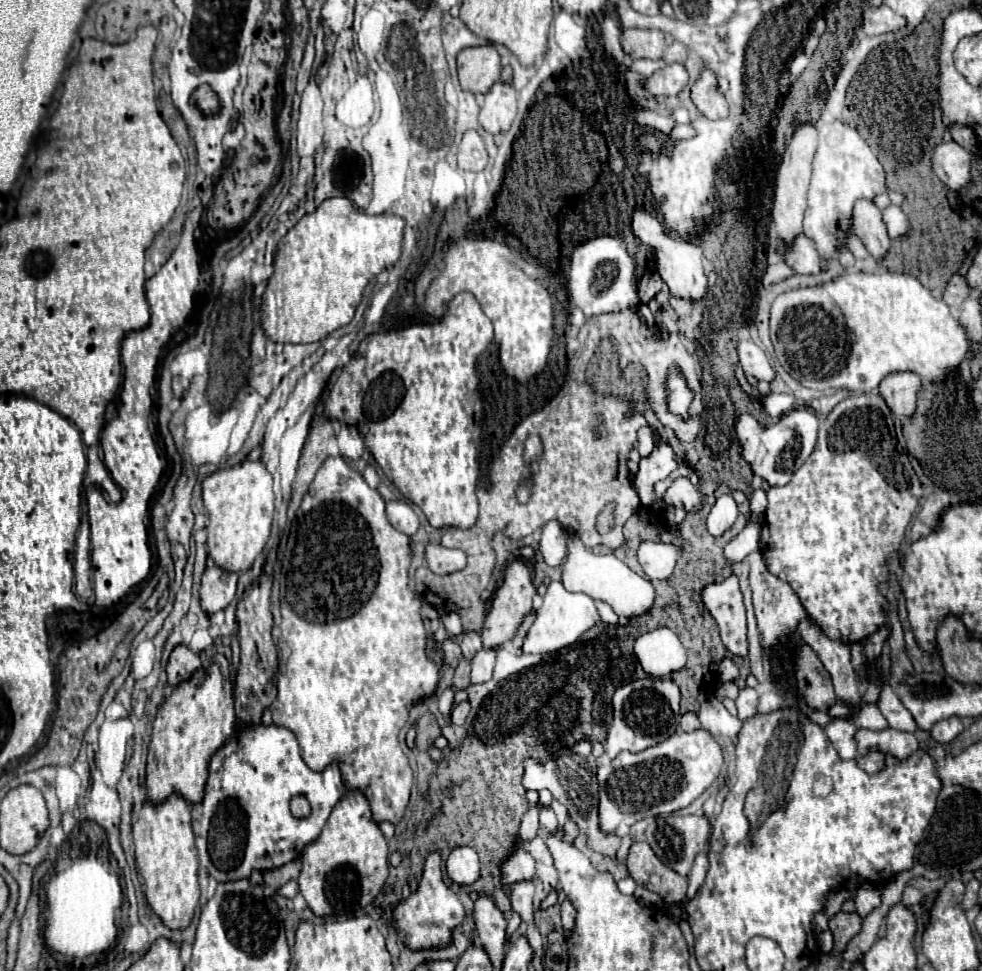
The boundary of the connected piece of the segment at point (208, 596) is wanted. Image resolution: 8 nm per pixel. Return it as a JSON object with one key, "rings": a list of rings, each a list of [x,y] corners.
{"rings":[[[209,566],[201,580],[201,608],[205,614],[215,614],[225,610],[225,606],[235,598],[237,574],[225,572],[219,566]]]}

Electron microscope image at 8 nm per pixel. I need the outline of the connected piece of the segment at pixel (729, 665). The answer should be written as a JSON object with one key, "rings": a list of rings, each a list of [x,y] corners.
{"rings":[[[725,658],[719,666],[719,676],[723,682],[729,682],[729,680],[737,680],[739,678],[739,670],[735,666],[735,662],[731,658]]]}

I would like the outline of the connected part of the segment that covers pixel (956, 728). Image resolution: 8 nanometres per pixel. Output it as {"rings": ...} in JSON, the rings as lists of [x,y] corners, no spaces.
{"rings":[[[957,716],[949,718],[949,720],[941,720],[931,728],[931,738],[939,744],[949,744],[953,742],[959,734],[963,732],[963,724]]]}

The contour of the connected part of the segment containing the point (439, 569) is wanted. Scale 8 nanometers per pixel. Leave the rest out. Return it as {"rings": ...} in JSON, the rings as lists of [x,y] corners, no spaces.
{"rings":[[[429,544],[425,548],[425,560],[431,572],[435,574],[451,574],[457,570],[465,568],[465,552],[463,550],[453,550],[453,548],[445,548],[441,544]]]}

